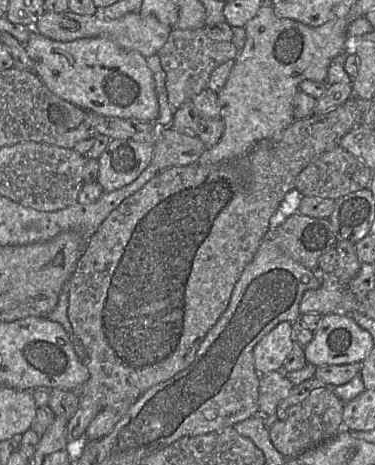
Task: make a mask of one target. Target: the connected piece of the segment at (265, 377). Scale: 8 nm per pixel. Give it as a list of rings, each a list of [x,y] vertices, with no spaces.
[[[282,370],[260,375],[258,415],[273,415],[278,404],[293,389],[294,385],[285,377]]]

